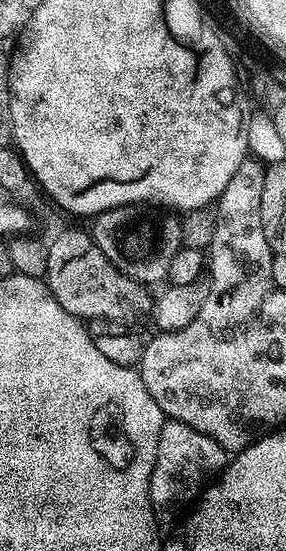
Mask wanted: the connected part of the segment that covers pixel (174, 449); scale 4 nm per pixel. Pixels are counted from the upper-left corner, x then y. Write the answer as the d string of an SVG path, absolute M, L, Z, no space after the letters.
M167 420L161 425L159 432L159 448L157 449L157 459L155 460L155 468L151 472L151 480L149 481L149 500L154 507L169 510L172 506L185 506L196 503L201 495L205 493L206 486L210 485L220 475L221 471L227 465L227 452L215 440L211 440L207 436L203 436L199 432L195 432L195 428L191 428L182 422Z

